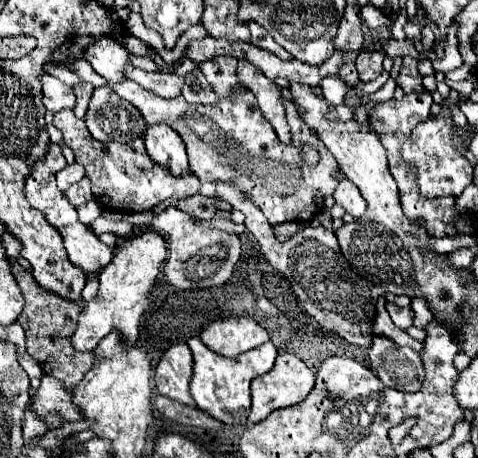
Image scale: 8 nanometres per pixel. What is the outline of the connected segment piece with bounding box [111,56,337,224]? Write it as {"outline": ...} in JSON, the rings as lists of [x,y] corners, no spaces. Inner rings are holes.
{"outline":[[[213,58],[201,64],[203,74],[209,84],[217,85],[217,94],[221,96],[215,106],[197,106],[189,104],[183,98],[159,98],[141,88],[133,80],[125,84],[111,84],[113,90],[133,106],[141,108],[147,124],[167,124],[171,126],[193,152],[189,154],[189,166],[195,176],[201,180],[223,180],[243,190],[243,194],[265,214],[271,224],[281,222],[309,222],[319,214],[319,208],[325,208],[325,196],[331,196],[337,188],[337,162],[327,146],[309,130],[309,126],[299,118],[297,106],[285,102],[287,124],[291,128],[291,144],[283,144],[273,126],[261,114],[257,98],[253,92],[245,90],[237,100],[229,100],[231,88],[239,86],[237,80],[237,60],[235,58]],[[311,142],[321,154],[321,162],[315,168],[305,168],[299,158],[299,144]]]}

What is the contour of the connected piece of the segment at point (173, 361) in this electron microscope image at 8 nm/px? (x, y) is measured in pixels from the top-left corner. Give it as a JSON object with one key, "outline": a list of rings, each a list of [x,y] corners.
{"outline":[[[187,344],[171,346],[155,368],[155,386],[161,396],[167,396],[185,406],[193,406],[189,392],[193,376],[193,358]]]}

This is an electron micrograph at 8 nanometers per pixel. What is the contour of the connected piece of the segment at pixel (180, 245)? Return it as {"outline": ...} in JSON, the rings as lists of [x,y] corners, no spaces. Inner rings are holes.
{"outline":[[[169,206],[149,222],[149,228],[169,238],[169,258],[165,264],[167,282],[181,290],[211,288],[225,284],[233,274],[233,264],[241,256],[241,240],[237,234],[229,234],[217,228],[199,226],[185,210]]]}

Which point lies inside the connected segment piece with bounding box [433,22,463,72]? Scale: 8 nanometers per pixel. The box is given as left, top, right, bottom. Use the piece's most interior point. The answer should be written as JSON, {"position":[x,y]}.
{"position":[451,59]}

